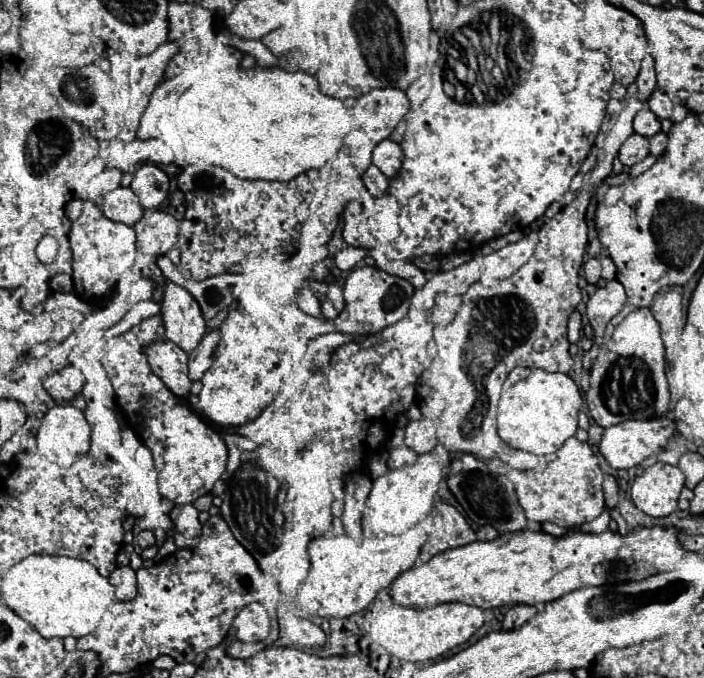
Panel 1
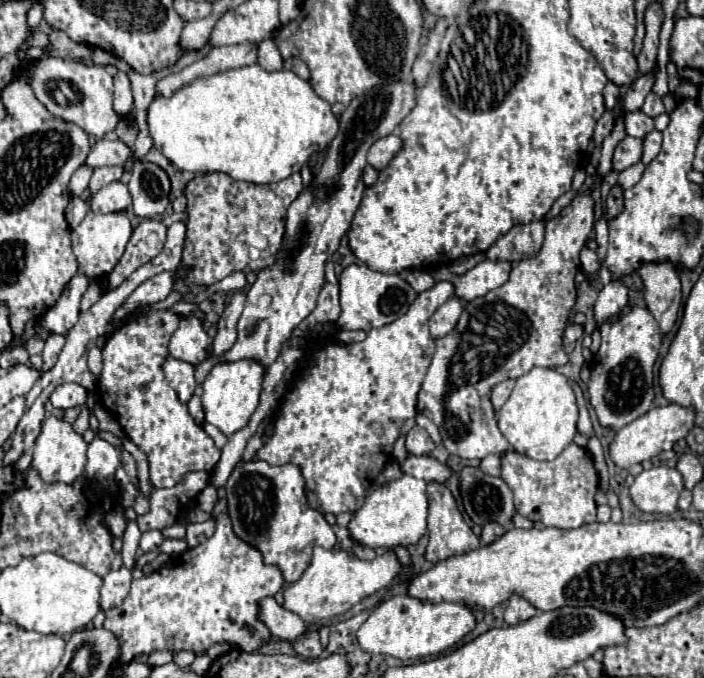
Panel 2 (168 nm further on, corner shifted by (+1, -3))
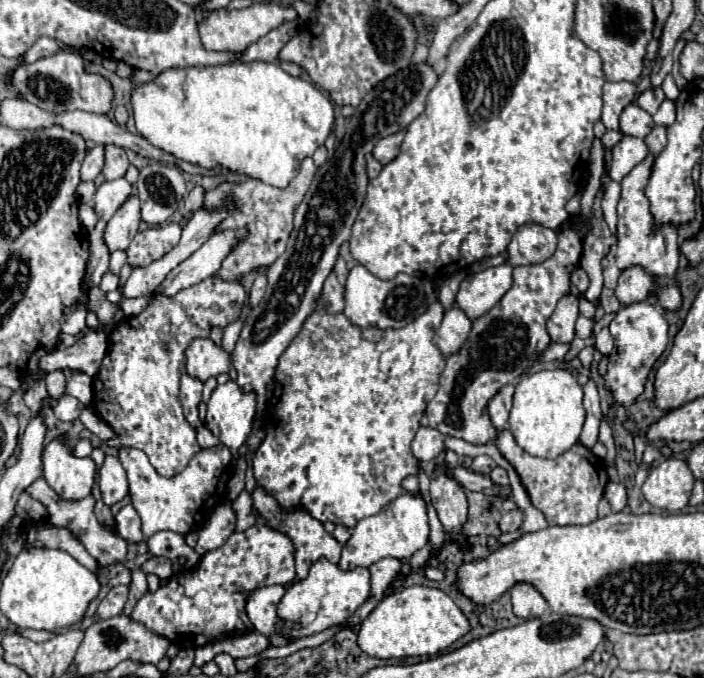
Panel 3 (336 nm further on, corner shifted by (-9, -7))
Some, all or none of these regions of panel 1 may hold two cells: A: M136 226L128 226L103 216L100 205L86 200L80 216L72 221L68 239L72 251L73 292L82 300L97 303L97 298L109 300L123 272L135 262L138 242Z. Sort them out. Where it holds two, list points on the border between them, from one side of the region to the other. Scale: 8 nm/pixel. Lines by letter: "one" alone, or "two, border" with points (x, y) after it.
A: one

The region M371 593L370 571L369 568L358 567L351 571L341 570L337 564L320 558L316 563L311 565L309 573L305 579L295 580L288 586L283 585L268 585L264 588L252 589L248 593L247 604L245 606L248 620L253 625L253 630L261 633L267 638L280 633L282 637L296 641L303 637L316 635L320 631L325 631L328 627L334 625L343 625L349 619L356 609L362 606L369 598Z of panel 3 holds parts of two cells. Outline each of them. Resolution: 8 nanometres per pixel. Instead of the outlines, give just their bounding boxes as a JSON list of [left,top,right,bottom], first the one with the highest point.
[[276,558,371,641],[245,585,284,638]]

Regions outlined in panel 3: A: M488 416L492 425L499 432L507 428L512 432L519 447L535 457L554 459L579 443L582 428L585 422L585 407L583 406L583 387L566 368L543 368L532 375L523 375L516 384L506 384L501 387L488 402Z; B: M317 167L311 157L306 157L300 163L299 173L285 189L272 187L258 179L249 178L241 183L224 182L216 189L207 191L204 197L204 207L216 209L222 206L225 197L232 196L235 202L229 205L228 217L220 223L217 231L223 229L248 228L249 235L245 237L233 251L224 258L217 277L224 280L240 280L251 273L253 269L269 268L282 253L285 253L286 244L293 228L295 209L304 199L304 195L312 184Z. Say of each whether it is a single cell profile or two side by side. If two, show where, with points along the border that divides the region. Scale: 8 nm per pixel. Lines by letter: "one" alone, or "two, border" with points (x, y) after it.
A: two, border (515, 384), (511, 409), (508, 413), (507, 427)
B: one

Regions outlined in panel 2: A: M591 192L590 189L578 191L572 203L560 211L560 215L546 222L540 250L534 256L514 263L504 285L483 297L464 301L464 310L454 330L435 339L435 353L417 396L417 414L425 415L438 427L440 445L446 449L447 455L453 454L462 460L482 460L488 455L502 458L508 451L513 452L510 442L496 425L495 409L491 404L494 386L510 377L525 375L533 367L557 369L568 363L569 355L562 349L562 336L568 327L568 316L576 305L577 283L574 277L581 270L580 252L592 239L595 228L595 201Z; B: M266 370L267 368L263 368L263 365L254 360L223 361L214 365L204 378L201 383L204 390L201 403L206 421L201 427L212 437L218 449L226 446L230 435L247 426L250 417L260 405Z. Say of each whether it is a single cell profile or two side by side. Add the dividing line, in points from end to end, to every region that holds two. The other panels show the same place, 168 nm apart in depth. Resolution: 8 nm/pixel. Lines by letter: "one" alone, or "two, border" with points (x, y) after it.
A: one
B: two, border (205, 422), (213, 424), (228, 438)

